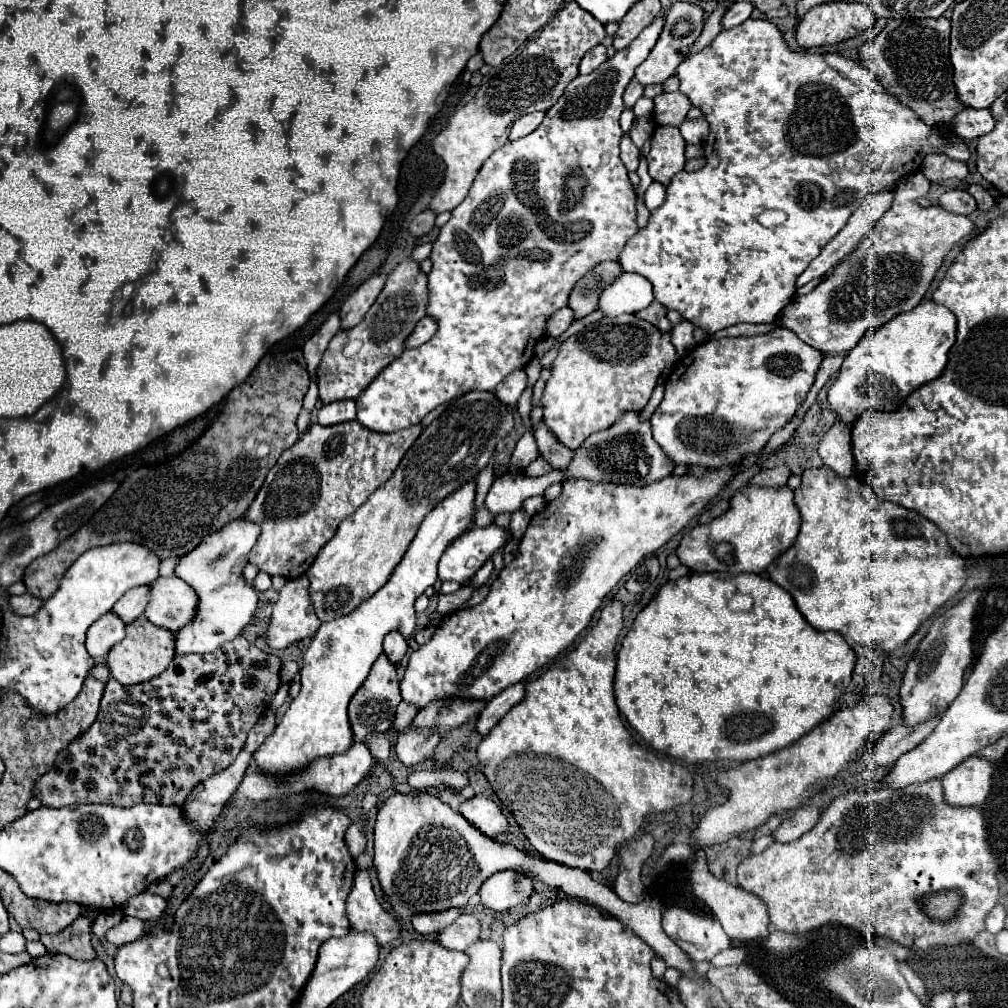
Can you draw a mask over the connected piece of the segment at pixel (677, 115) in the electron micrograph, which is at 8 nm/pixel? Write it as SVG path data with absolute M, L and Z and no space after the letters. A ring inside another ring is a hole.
M676 91L676 93L660 93L658 97L654 97L652 121L656 125L680 127L690 109L692 109L690 99L686 95L682 95L680 91Z

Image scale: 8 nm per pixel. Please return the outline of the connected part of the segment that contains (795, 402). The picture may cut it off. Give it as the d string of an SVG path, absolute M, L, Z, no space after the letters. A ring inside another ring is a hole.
M782 327L756 337L710 339L674 365L664 399L650 417L652 435L676 465L742 463L796 413L820 363L822 353Z

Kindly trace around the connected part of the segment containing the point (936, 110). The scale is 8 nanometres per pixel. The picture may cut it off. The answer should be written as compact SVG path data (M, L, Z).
M912 19L888 21L878 37L862 47L862 61L878 77L882 87L900 103L914 109L928 127L948 125L964 105L956 97L950 63L950 19Z

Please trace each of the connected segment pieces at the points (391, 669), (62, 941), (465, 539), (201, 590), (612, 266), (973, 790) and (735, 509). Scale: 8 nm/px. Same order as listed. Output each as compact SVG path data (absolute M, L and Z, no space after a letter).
M380 655L376 663L370 669L370 675L362 683L362 687L356 691L348 705L348 717L350 717L350 727L356 743L366 743L370 737L378 733L386 733L396 717L396 707L402 701L400 697L400 687L398 687L398 677L396 677L396 665L386 659L386 655Z
M78 917L72 925L54 935L42 935L40 941L48 949L48 953L64 953L78 961L92 961L96 957L90 945L90 927L92 917Z
M490 525L484 529L472 527L470 531L462 533L456 541L448 545L444 555L438 563L438 579L440 581L458 581L468 583L474 573L482 567L492 553L504 545L510 537L508 531L500 529L498 525Z
M234 519L226 523L214 535L208 535L190 555L184 555L174 573L182 577L190 587L194 587L198 595L198 615L194 615L194 623L182 627L182 631L174 633L174 651L176 653L210 653L232 641L242 629L250 623L256 605L258 593L256 589L242 579L242 569L248 563L248 555L260 537L258 523L248 519Z
M602 261L574 285L574 291L570 291L568 299L568 307L574 311L574 321L584 319L598 309L598 295L618 275L622 275L622 267L618 261Z
M970 757L942 779L942 791L946 803L952 807L976 807L982 805L990 793L994 765L980 757Z
M748 483L734 493L726 513L686 531L676 547L676 555L682 565L696 573L764 573L766 567L794 543L798 531L800 513L788 485L772 489Z

